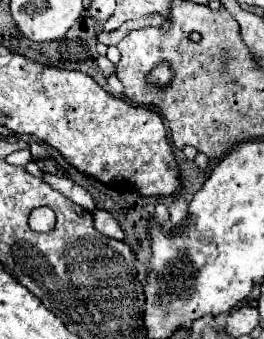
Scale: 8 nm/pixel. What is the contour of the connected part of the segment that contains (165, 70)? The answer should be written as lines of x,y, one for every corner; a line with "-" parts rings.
162,61
162,63
158,63
158,65
146,75
146,79
148,79
150,85
156,85
156,87
168,87
168,85
172,83
172,79
174,79
174,71
172,71
170,63

